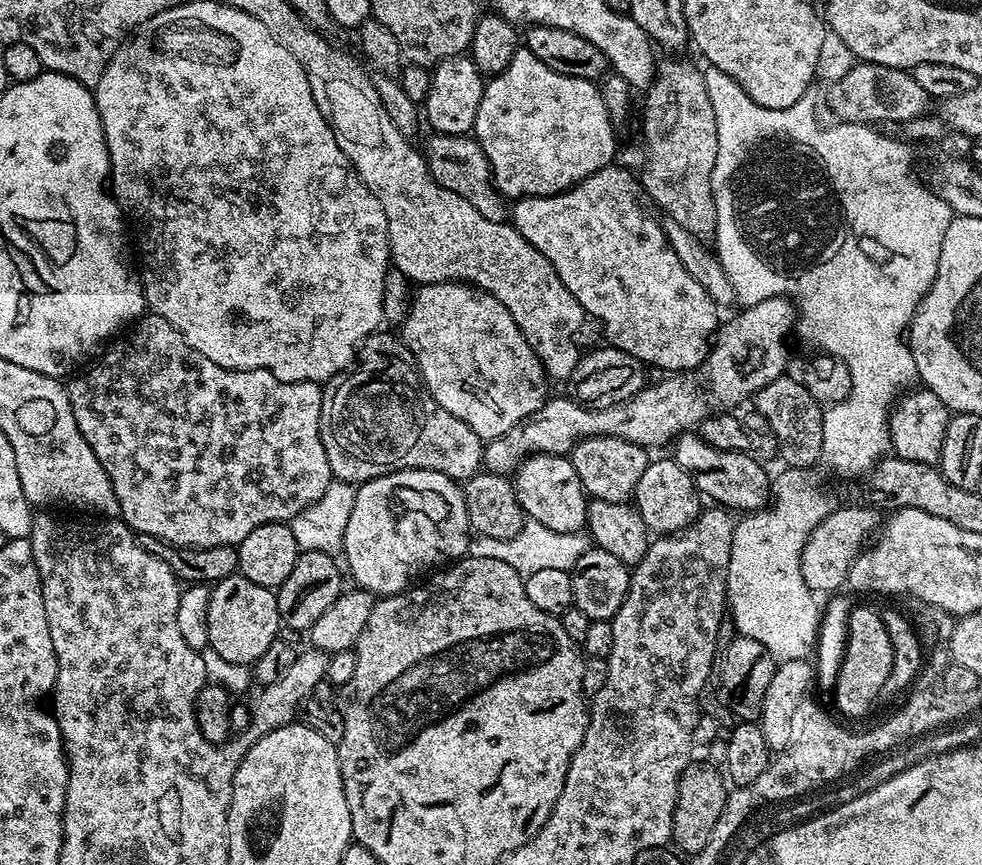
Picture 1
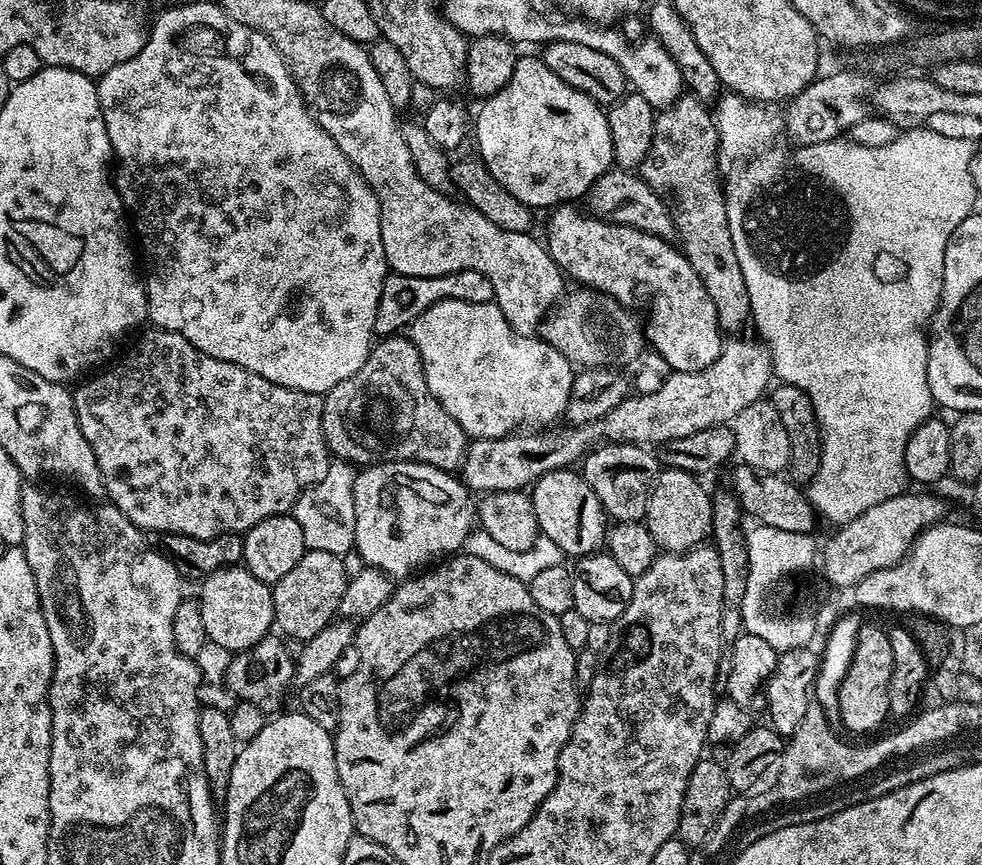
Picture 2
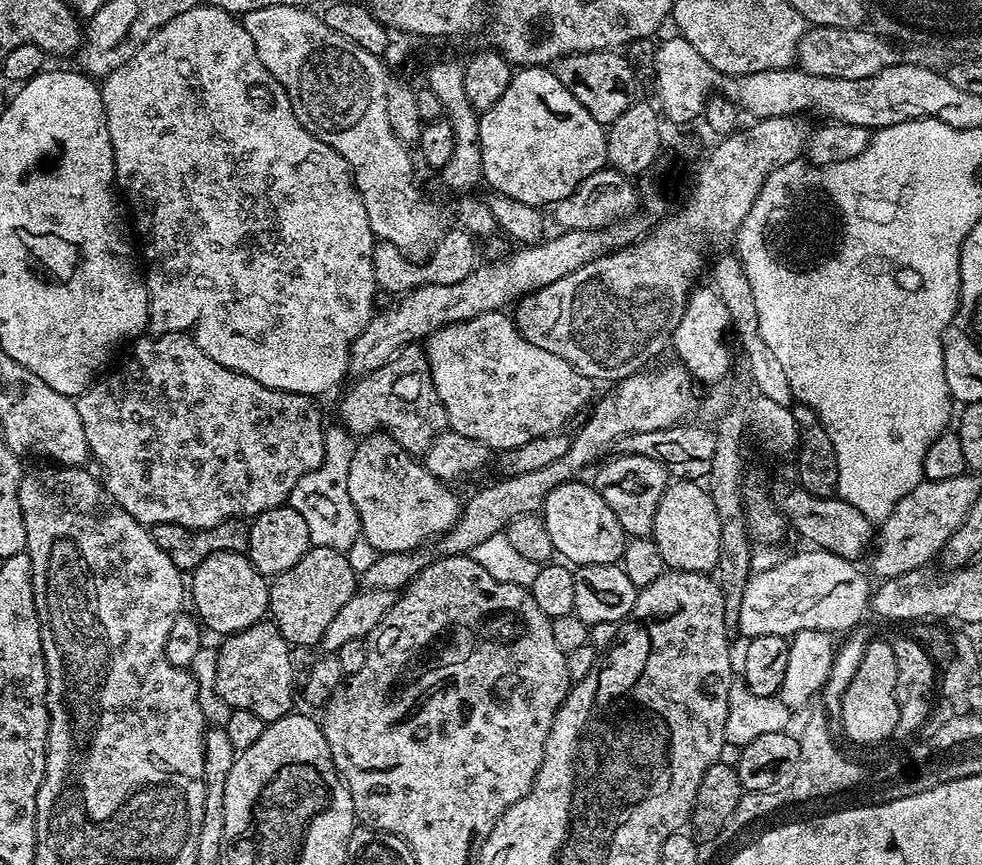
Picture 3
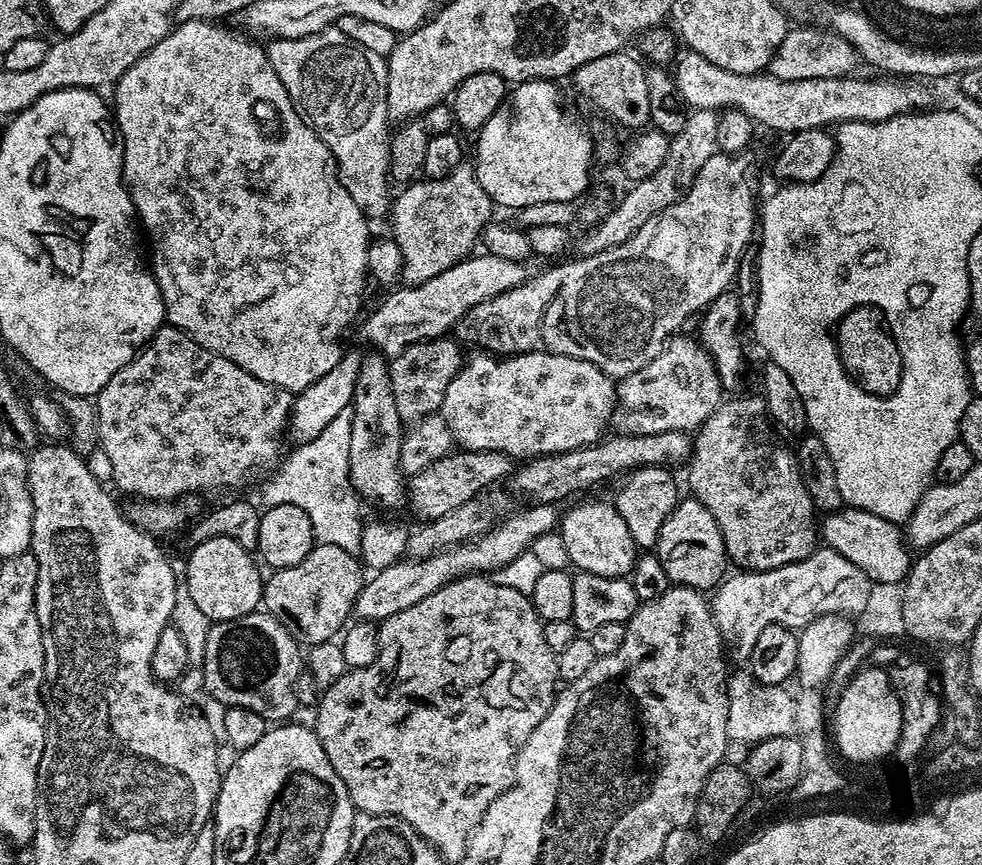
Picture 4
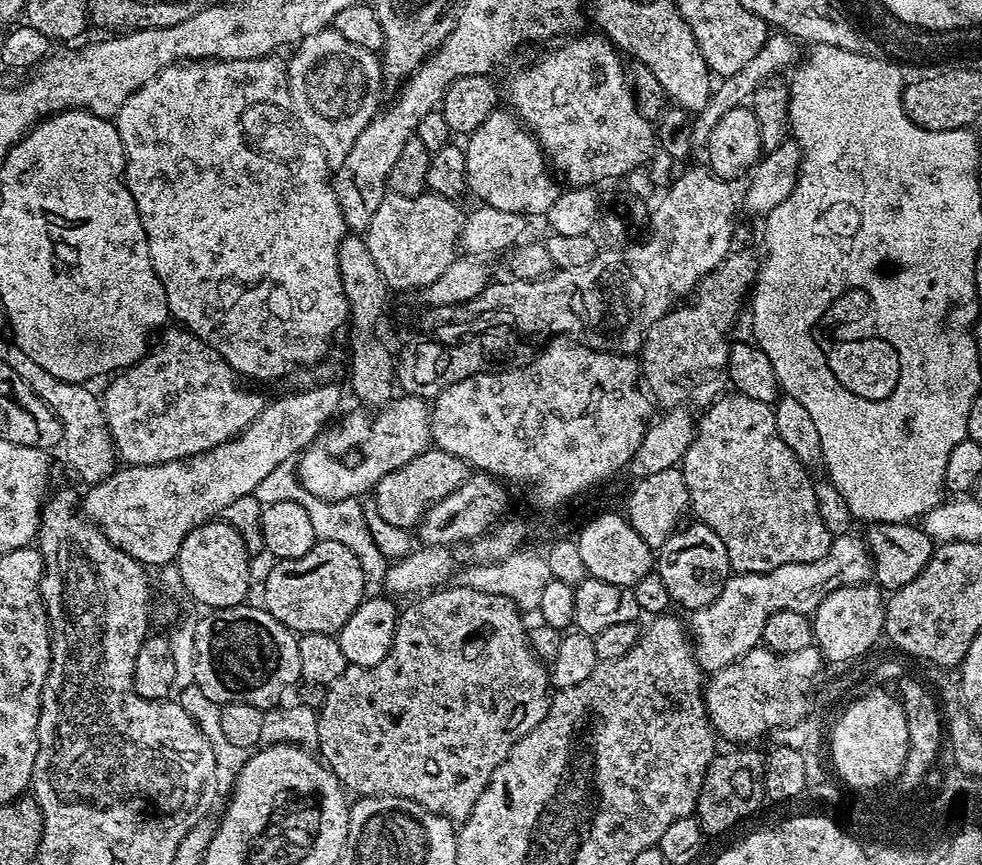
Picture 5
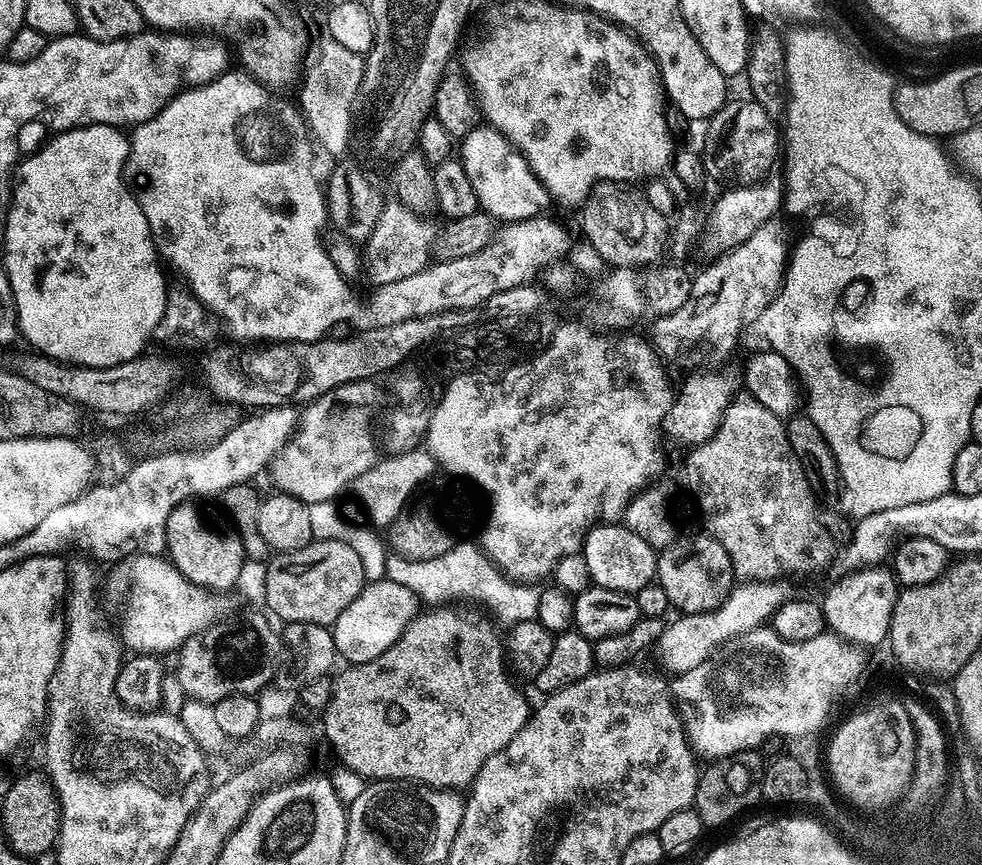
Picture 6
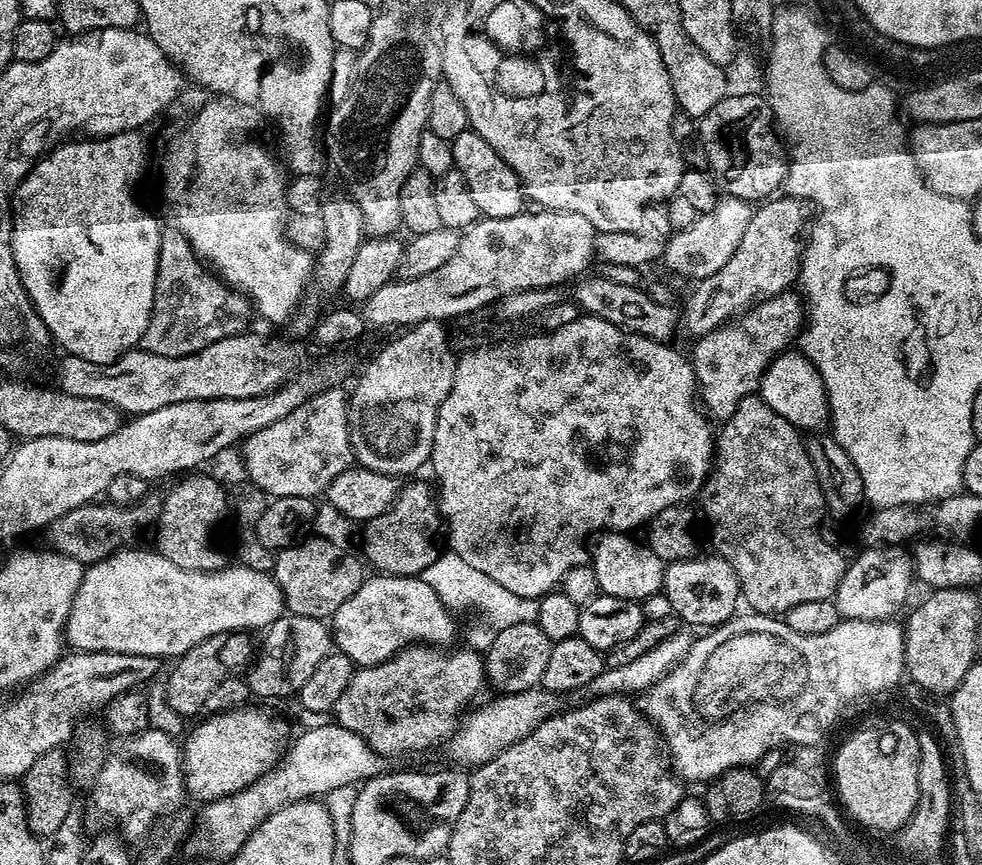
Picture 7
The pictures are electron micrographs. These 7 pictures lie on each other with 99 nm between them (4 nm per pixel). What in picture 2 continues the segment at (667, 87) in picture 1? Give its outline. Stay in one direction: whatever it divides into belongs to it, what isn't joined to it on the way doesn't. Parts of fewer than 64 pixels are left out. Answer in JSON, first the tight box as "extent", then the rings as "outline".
{"extent":[638,94,752,334],"outline":[[[682,94],[670,107],[661,109],[657,113],[652,142],[648,154],[638,167],[638,175],[668,208],[674,222],[679,247],[706,287],[711,301],[714,302],[721,331],[726,334],[736,334],[739,333],[736,331],[744,324],[747,325],[751,319],[752,297],[747,293],[746,280],[742,275],[742,268],[738,263],[730,235],[728,206],[718,173],[719,160],[719,128],[716,127],[711,109],[696,96]]]}

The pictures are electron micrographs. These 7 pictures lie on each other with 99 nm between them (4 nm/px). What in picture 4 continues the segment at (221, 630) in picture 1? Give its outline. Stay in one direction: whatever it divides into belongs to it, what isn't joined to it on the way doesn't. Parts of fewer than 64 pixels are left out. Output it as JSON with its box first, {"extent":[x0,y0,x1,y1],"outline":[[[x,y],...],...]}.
{"extent":[186,536,264,622],"outline":[[[219,536],[202,542],[186,556],[190,595],[211,622],[233,620],[257,611],[264,594],[264,580],[256,569],[253,553],[246,551],[234,538]]]}

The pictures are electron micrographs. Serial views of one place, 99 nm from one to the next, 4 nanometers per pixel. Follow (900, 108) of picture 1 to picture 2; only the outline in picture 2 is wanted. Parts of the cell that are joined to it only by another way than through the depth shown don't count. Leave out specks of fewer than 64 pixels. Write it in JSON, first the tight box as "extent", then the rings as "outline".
{"extent":[787,71,870,145],"outline":[[[863,71],[832,72],[829,76],[821,75],[805,86],[798,95],[787,101],[788,132],[797,145],[821,144],[839,140],[855,123],[860,123],[869,115],[870,109],[864,99],[869,99],[869,77]]]}

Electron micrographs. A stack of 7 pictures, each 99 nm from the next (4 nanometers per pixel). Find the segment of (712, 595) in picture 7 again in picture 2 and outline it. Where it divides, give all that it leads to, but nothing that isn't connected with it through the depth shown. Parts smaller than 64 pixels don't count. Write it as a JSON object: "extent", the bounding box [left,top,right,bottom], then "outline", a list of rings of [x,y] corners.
{"extent":[644,467,712,553],"outline":[[[665,467],[657,471],[656,483],[648,494],[644,520],[657,549],[665,553],[688,552],[709,539],[712,497],[709,489],[704,489],[696,480],[699,479],[686,470]]]}

